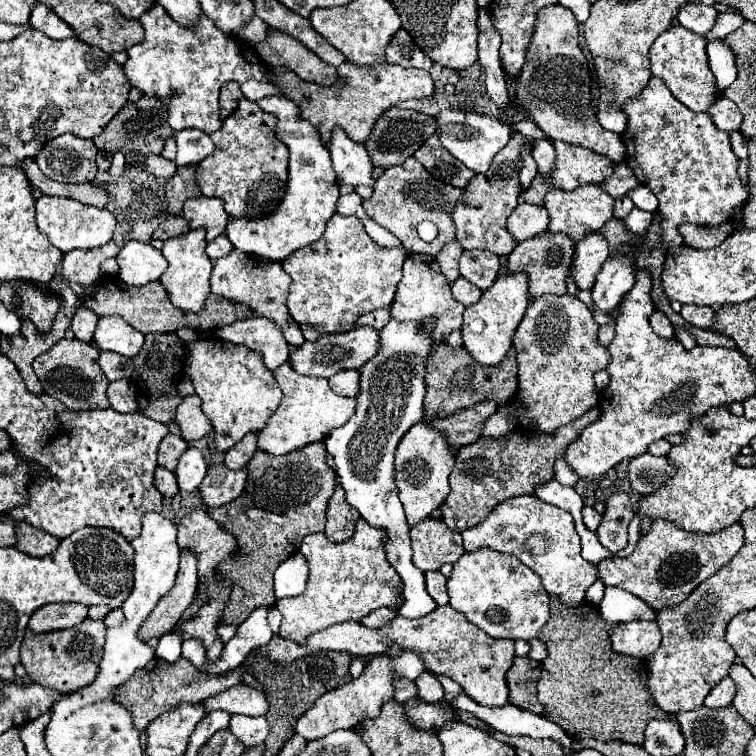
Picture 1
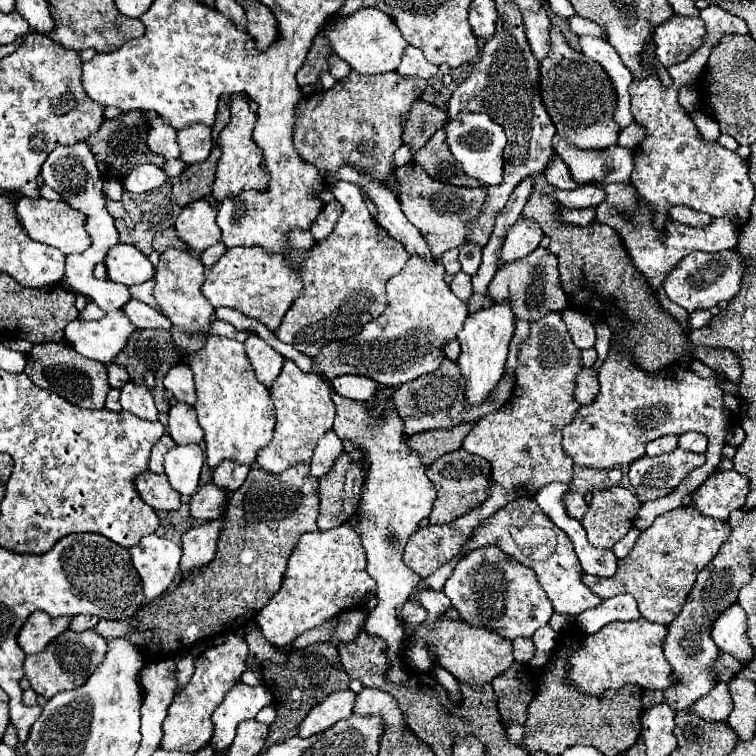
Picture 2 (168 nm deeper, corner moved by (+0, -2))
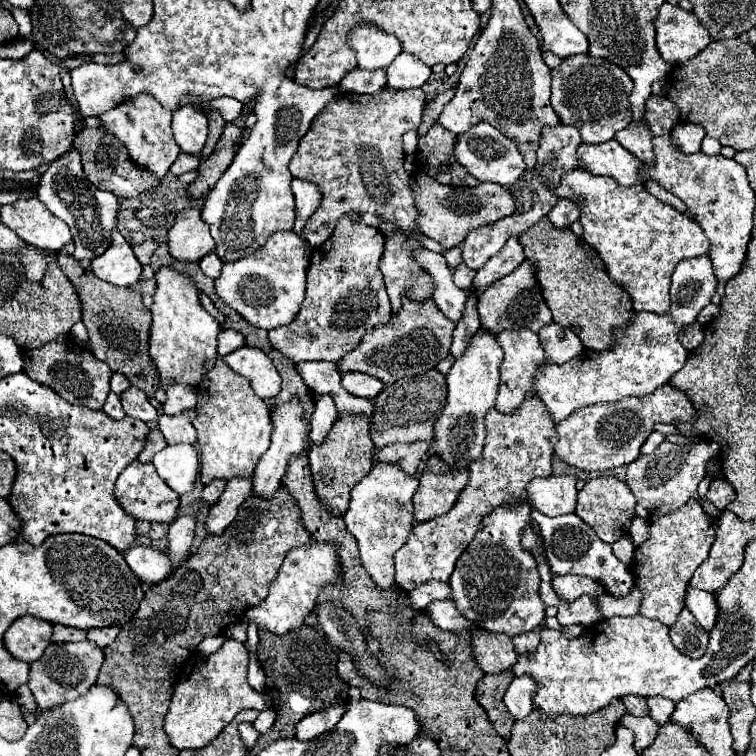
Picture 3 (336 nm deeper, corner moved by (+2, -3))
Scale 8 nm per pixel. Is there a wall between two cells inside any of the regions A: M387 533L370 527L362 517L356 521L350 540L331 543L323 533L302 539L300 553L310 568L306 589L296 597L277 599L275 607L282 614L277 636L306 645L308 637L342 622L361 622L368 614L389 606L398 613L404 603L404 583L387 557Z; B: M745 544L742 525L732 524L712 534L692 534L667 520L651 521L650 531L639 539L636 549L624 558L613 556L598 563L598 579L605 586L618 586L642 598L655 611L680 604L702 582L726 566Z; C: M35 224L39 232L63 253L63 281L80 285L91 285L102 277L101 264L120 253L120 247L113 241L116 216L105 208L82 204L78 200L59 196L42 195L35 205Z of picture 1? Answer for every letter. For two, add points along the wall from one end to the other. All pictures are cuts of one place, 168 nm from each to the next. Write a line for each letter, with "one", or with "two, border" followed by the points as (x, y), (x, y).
A: one
B: one
C: two, border (112, 241), (110, 240), (101, 246), (91, 249), (76, 248), (63, 253)

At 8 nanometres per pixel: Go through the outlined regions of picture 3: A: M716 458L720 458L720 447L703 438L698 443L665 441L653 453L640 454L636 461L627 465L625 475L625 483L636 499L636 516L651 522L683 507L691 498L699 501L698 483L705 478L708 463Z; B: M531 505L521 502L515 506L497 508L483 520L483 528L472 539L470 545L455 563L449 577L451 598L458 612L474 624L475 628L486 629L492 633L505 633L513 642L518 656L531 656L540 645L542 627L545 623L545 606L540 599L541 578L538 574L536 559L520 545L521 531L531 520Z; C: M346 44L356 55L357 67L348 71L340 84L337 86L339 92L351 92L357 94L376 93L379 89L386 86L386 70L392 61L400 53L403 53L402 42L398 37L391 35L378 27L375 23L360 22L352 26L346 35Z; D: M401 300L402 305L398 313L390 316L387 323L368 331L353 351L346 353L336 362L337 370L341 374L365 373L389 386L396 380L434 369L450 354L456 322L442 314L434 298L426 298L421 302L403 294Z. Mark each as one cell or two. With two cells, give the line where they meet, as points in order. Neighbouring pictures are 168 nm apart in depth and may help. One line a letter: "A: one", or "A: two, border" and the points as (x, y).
A: one
B: two, border (541, 627), (539, 625), (531, 630), (510, 637)
C: two, border (357, 67), (370, 70), (384, 69)
D: one

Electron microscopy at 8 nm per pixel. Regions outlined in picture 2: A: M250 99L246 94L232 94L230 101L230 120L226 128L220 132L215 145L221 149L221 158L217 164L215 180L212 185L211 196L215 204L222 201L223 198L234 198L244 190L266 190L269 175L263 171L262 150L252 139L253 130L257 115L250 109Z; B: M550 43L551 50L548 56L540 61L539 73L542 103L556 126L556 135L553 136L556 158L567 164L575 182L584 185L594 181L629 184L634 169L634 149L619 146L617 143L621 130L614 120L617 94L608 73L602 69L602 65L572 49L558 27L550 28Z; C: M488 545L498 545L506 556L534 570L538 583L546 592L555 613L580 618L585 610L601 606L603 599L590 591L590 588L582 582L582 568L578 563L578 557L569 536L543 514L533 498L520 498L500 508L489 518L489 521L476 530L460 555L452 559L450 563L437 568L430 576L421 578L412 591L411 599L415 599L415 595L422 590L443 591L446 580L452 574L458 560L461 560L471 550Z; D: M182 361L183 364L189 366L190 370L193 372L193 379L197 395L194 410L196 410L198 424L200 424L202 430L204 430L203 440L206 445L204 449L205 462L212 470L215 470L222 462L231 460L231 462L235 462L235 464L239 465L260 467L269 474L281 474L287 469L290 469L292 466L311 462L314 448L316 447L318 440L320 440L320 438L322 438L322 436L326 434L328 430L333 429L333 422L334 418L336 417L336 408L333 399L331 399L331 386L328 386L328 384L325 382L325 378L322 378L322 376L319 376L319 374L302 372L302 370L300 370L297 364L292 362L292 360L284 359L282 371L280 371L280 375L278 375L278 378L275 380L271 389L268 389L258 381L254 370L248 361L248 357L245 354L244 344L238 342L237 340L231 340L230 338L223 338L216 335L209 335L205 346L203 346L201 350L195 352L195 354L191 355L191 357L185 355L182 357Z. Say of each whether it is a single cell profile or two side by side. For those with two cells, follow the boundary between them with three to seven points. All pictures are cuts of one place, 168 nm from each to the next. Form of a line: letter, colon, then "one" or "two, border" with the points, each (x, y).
A: one
B: two, border (556, 133), (583, 148), (603, 149), (608, 145), (617, 143)
C: one
D: two, border (269, 389), (269, 398), (275, 414), (274, 427), (271, 441), (257, 452), (256, 465)

